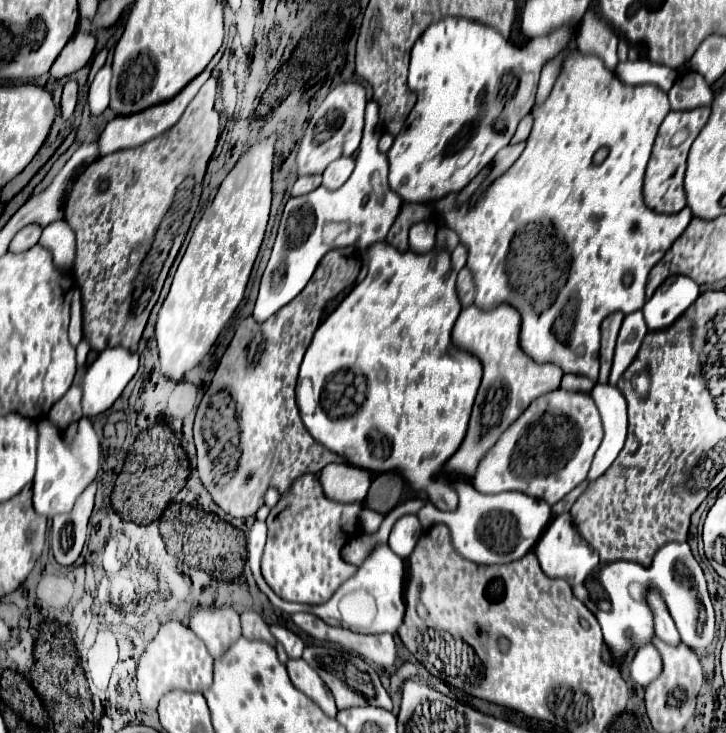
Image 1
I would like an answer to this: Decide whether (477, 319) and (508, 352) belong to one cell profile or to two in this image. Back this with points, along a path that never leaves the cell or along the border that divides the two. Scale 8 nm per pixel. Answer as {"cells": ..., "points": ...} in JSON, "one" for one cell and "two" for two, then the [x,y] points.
{"cells":"one","points":[[506,334]]}

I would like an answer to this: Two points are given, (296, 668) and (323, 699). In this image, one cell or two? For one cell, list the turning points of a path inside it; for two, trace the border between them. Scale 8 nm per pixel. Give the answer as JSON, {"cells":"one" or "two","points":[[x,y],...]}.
{"cells":"one","points":[[313,681]]}

